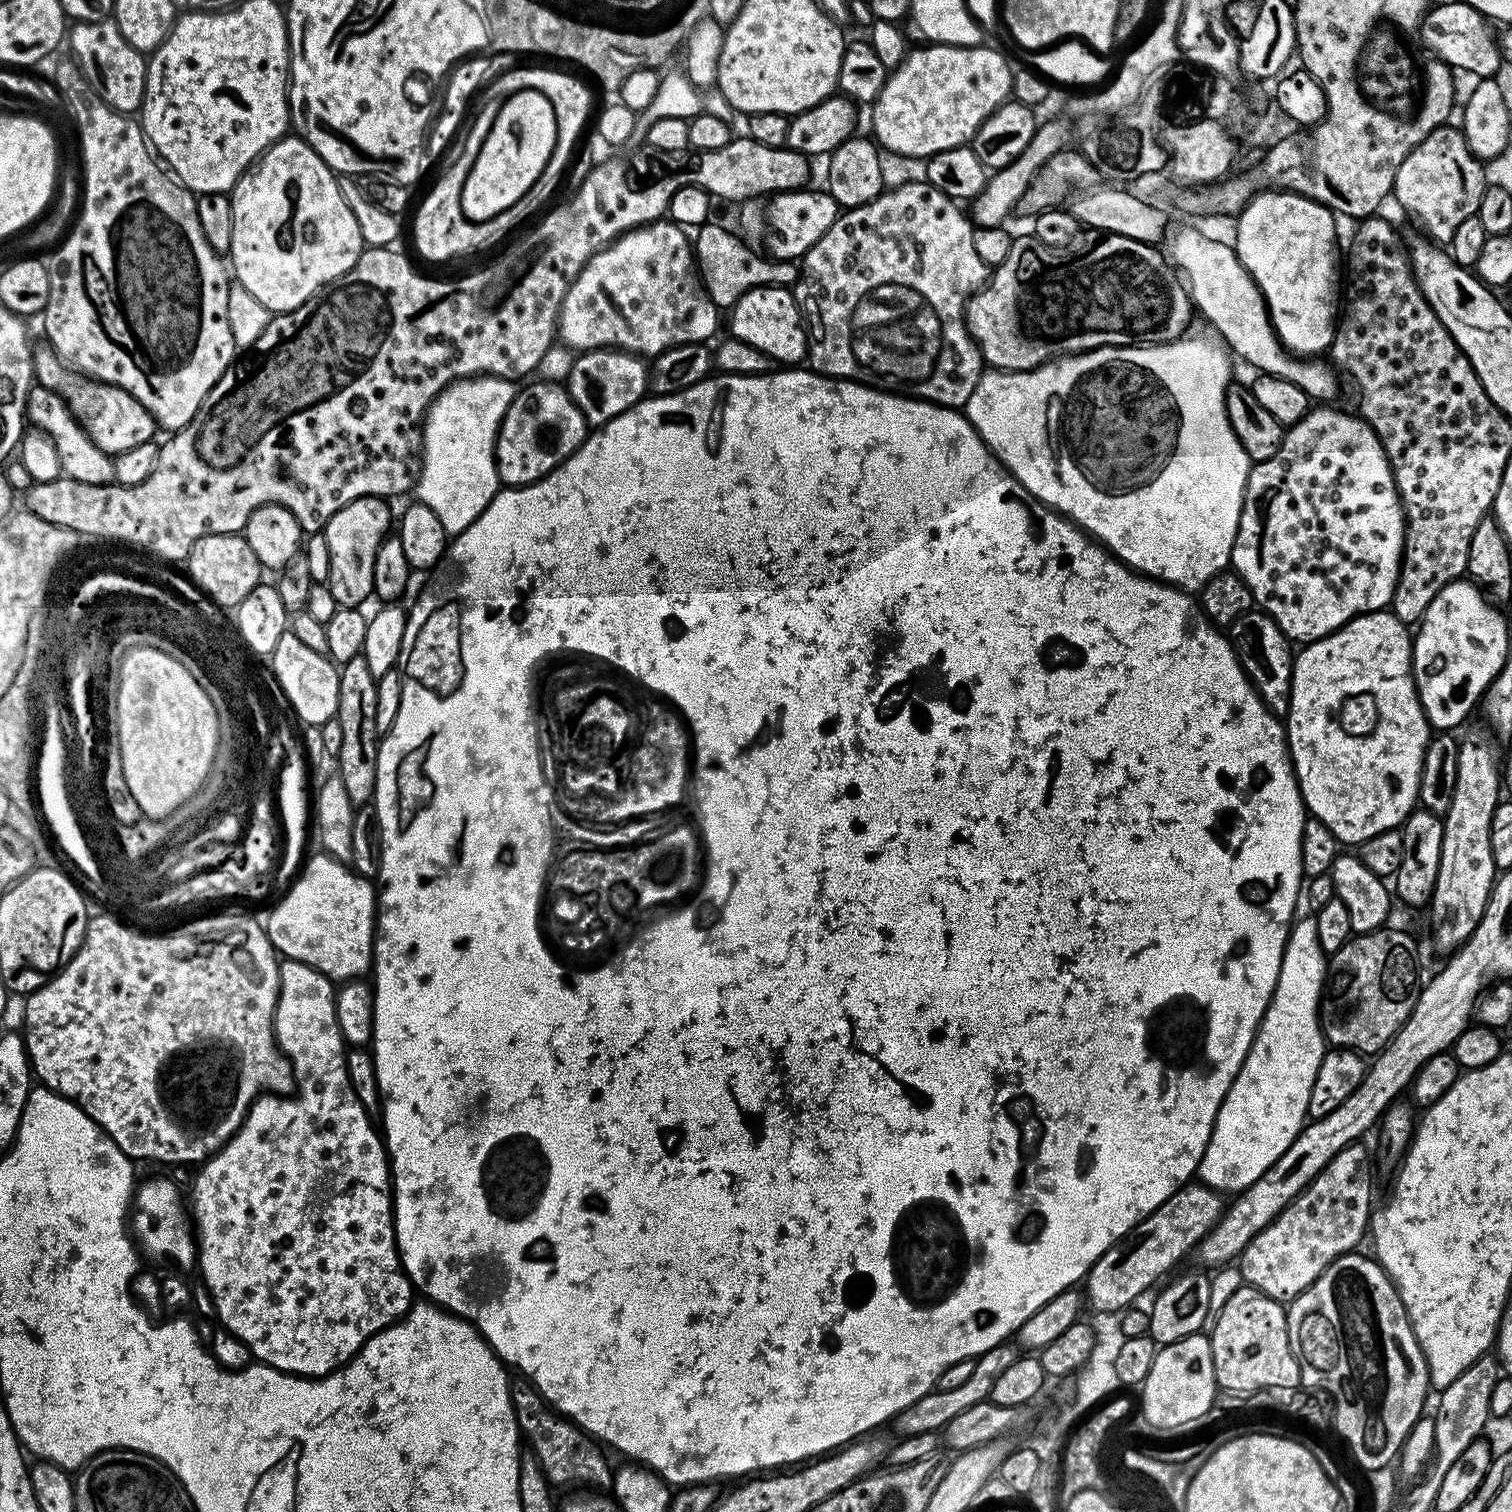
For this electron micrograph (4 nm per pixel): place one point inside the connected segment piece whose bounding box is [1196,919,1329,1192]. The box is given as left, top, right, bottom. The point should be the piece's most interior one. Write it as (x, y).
(1265, 1110)

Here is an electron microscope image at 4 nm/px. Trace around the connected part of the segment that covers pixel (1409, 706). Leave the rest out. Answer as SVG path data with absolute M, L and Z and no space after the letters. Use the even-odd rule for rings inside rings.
M1391 610L1365 612L1349 620L1344 627L1328 636L1311 641L1304 652L1304 688L1300 696L1301 712L1292 712L1286 716L1286 739L1288 755L1292 757L1292 767L1296 769L1296 781L1304 799L1304 807L1315 819L1320 820L1336 835L1341 845L1359 846L1363 840L1391 828L1400 828L1412 815L1418 804L1420 794L1420 771L1424 761L1424 751L1430 739L1430 725L1424 716L1424 707L1420 704L1420 694L1416 690L1416 681L1412 678L1412 638L1409 625L1403 624Z

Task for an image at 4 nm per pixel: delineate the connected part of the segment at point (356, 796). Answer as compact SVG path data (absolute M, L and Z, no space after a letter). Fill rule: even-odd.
M363 654L350 658L340 668L336 716L342 726L342 750L338 757L338 774L346 782L346 794L350 794L356 806L367 805L373 799L376 787L376 759L380 749L376 730L377 683L378 678L370 670Z

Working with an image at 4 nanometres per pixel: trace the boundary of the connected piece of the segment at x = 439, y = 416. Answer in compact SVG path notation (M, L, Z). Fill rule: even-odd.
M479 375L471 378L461 378L452 381L447 388L443 388L440 393L436 395L436 399L432 401L430 407L427 409L426 415L422 420L422 429L424 428L424 465L420 468L420 481L415 481L414 492L418 495L419 503L430 506L430 510L434 510L434 514L438 514L438 518L442 522L445 533L459 534L464 532L468 527L475 522L482 514L482 510L491 502L492 497L498 491L498 477L496 474L496 434L500 430L500 421L503 420L504 415L508 412L508 407L511 406L513 398L516 397L518 391L517 385L510 380L502 380L499 376Z

